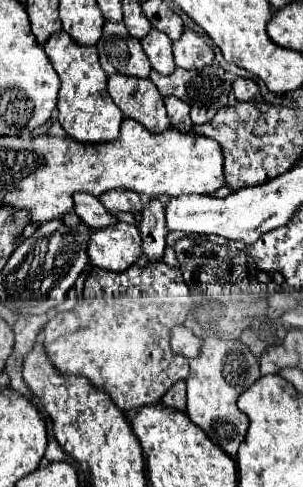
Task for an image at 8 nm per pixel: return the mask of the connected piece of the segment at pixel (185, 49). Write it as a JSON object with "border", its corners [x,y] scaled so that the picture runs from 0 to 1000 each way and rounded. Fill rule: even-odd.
{"border":[[[607,60],[594,84],[574,88],[574,125],[594,142],[667,142],[706,125],[706,105],[653,68]]]}

